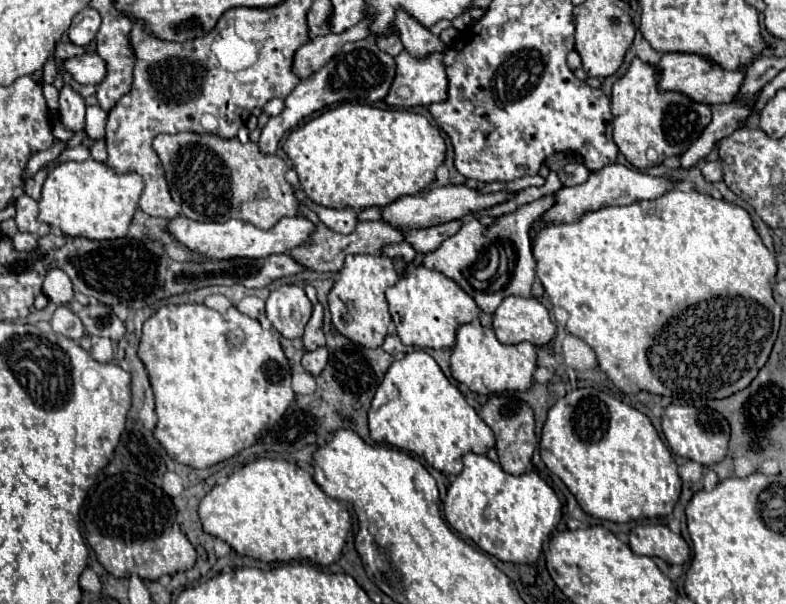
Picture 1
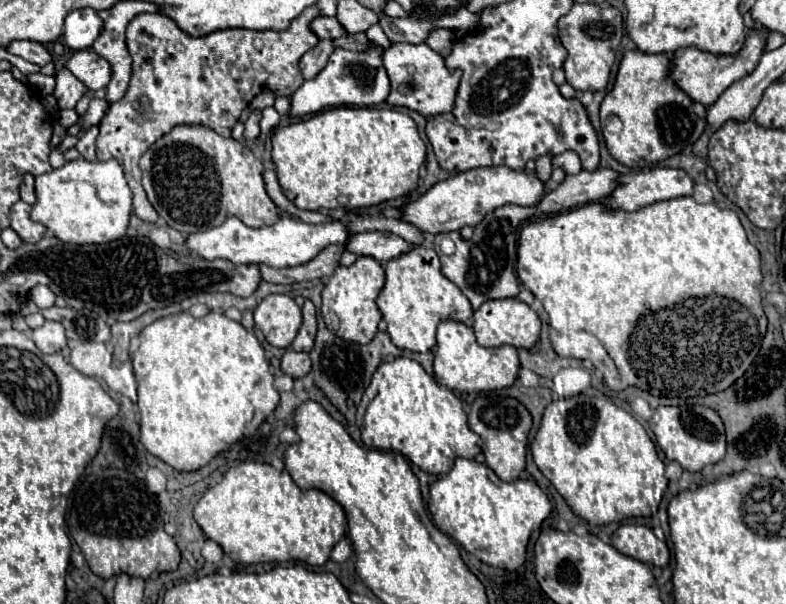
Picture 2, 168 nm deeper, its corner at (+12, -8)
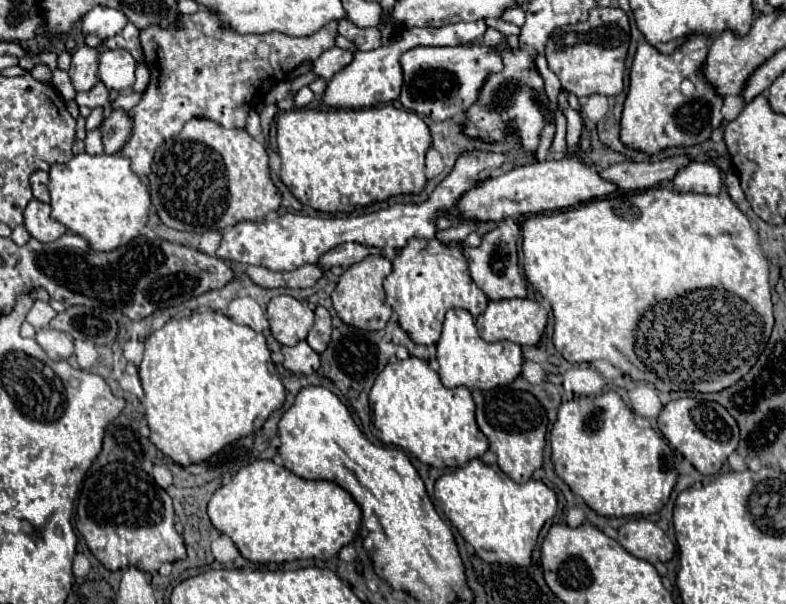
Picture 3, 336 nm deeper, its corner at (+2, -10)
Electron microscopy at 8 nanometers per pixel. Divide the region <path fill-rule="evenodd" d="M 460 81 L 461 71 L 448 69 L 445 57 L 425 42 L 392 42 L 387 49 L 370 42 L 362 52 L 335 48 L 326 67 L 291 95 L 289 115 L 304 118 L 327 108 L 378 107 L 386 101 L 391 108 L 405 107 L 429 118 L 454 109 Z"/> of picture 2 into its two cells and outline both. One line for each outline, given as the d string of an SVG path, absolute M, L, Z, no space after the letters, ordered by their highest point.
M370 42L366 51L362 52L335 48L326 67L313 79L303 81L291 95L289 115L304 118L306 115L310 116L338 106L378 107L386 101L391 90L388 74L383 65L384 53L384 47L373 42Z
M392 42L390 47L385 49L383 65L391 84L390 94L386 99L391 108L405 107L427 118L454 109L461 71L448 69L445 57L425 42L420 44Z

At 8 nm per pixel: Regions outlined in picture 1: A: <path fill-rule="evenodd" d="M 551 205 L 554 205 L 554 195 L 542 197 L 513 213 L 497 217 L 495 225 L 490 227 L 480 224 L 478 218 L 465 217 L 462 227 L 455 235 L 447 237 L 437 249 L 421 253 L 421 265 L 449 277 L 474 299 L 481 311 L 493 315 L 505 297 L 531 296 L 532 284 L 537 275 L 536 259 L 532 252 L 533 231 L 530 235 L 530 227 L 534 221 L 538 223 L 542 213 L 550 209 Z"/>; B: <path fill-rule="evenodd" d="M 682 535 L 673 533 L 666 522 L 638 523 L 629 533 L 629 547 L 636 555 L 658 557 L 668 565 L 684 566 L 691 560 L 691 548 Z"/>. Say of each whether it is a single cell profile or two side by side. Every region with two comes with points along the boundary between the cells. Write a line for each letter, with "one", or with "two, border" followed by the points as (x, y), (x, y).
A: one
B: one

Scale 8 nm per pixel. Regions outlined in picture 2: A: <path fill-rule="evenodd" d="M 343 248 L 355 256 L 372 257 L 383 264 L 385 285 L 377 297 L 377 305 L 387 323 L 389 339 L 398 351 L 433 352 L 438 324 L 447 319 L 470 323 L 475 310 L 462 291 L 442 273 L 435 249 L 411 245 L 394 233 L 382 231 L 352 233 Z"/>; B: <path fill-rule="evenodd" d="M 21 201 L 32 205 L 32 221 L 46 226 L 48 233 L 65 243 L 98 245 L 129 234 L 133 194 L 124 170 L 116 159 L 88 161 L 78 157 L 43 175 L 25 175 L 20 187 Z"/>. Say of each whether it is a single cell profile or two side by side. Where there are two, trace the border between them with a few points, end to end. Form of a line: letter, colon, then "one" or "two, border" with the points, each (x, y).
A: two, border (414, 246), (390, 258), (383, 264)
B: two, border (35, 176), (34, 194), (36, 199), (33, 202), (33, 206)

